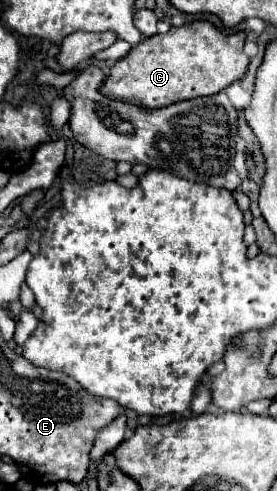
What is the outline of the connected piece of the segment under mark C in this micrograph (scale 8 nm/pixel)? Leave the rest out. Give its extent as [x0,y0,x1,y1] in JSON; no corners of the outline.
[102,20,250,108]

